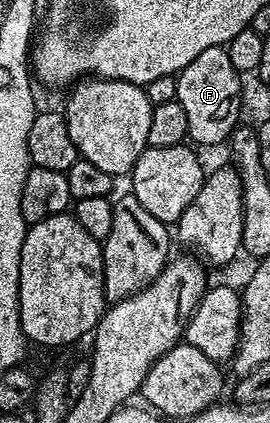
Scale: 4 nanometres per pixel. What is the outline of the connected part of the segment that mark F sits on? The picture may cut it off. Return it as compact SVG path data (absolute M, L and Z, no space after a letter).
M226 47L210 48L197 54L197 58L193 58L193 62L189 62L189 66L185 66L185 70L175 77L175 99L181 110L185 110L185 118L189 118L187 135L192 141L196 140L196 145L230 141L241 118L239 79L240 72L230 62Z

